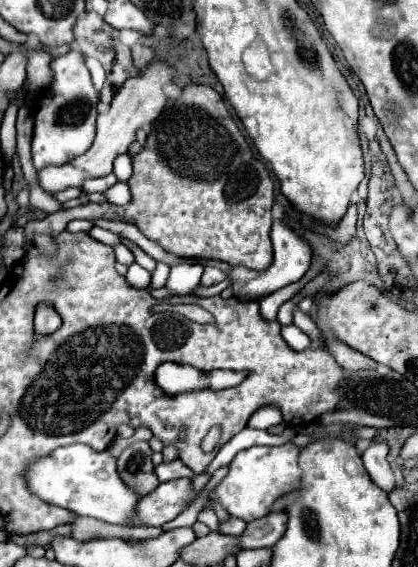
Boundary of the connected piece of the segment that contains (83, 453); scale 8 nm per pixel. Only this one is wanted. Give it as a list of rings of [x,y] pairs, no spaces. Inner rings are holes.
[[[68,445],[58,447],[48,457],[38,459],[26,471],[28,487],[46,503],[64,507],[76,515],[96,517],[112,525],[134,527],[134,507],[140,495],[122,483],[116,471],[116,459],[108,451],[92,451],[88,445]]]

